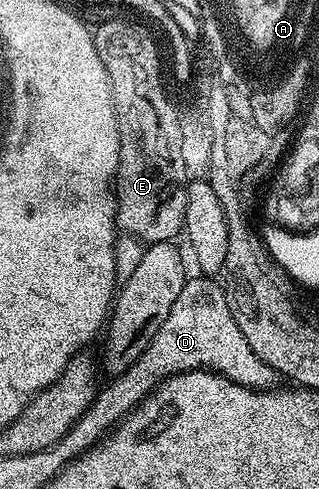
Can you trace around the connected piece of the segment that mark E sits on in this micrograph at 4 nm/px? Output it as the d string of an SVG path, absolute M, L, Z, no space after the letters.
M108 20L95 26L92 42L106 67L120 136L120 166L114 182L116 223L141 243L172 241L181 236L188 202L180 117L164 90L155 43L124 21Z

